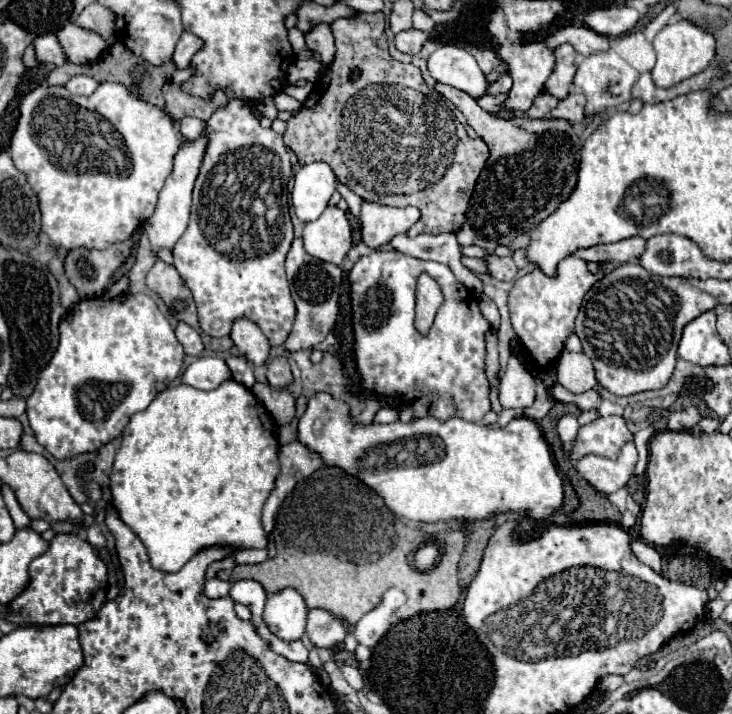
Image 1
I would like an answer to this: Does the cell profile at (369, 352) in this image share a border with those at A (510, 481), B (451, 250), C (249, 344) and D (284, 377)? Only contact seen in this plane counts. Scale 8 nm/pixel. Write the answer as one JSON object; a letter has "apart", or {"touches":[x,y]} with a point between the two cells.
{"A":{"touches":[448,417]},"B":{"touches":[435,261]},"C":"apart","D":"apart"}

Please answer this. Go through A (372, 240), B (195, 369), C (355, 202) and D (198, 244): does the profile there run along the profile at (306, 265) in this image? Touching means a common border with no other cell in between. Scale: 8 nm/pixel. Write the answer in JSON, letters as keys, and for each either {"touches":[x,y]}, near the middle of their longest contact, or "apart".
{"A":"apart","B":"apart","C":"apart","D":{"touches":[290,290]}}

